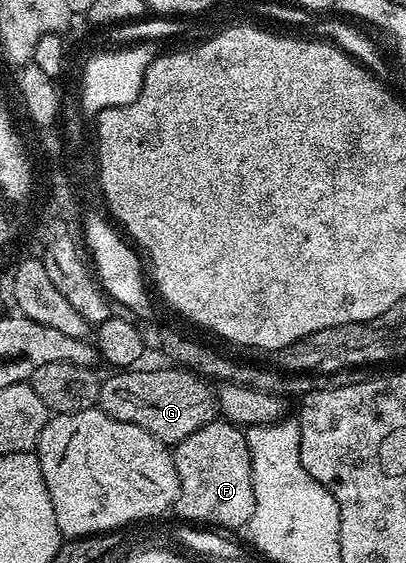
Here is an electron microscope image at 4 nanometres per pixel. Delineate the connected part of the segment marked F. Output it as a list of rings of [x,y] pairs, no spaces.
[[[227,419],[214,420],[178,442],[172,458],[178,479],[182,479],[185,486],[179,506],[188,523],[203,523],[224,531],[243,530],[247,526],[254,515],[254,487],[248,438],[241,426]]]

